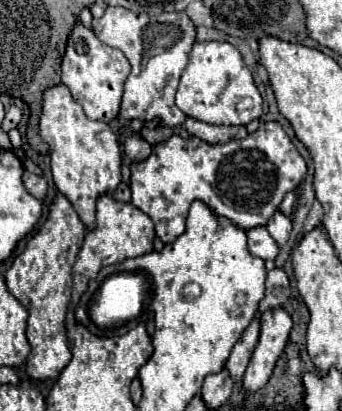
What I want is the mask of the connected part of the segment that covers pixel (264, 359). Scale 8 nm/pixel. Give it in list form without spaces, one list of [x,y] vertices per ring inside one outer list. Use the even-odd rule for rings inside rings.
[[[283,307],[261,313],[259,343],[243,377],[243,387],[247,391],[257,391],[269,381],[271,371],[285,349],[291,325],[291,315]]]

